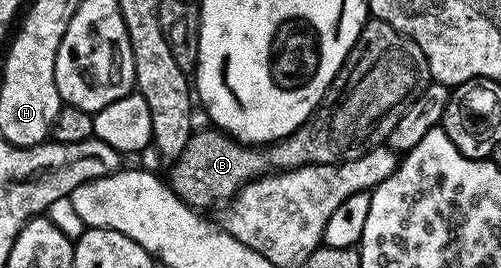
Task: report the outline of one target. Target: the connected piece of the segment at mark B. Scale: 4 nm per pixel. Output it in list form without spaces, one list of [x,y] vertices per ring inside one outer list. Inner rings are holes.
[[[369,19],[363,24],[361,35],[355,41],[355,46],[349,51],[345,63],[339,68],[339,73],[333,83],[325,91],[321,103],[314,113],[305,119],[291,134],[283,137],[267,147],[256,147],[235,140],[222,129],[210,127],[199,132],[192,132],[189,143],[185,143],[185,151],[177,160],[170,162],[171,178],[169,184],[172,191],[188,205],[199,211],[207,211],[210,205],[226,203],[239,192],[239,188],[248,185],[256,177],[262,177],[274,166],[276,170],[296,169],[302,165],[338,165],[341,161],[356,161],[370,149],[386,142],[387,136],[397,127],[397,119],[405,115],[405,111],[425,91],[432,80],[429,63],[417,47],[412,37],[398,33],[389,23]]]

